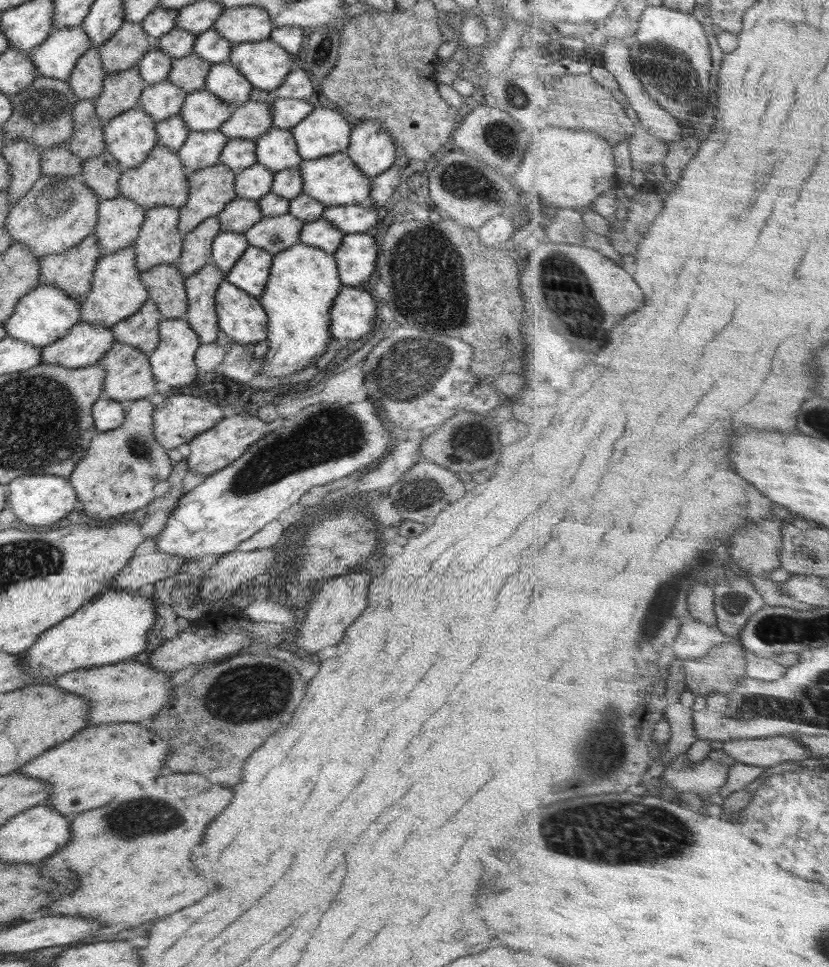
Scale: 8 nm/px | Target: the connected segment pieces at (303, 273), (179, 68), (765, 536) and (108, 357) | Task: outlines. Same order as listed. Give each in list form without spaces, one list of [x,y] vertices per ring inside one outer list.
[[[300,242],[273,255],[268,282],[258,297],[268,317],[264,375],[279,378],[305,370],[312,359],[324,353],[326,343],[332,338],[330,307],[341,286],[333,254]]]
[[[191,53],[189,56],[172,61],[167,80],[186,93],[205,90],[210,67],[210,63]]]
[[[762,520],[759,524],[747,527],[735,534],[732,539],[732,556],[734,557],[735,566],[743,572],[752,575],[768,578],[774,570],[782,568],[782,548],[784,548],[784,522],[777,520]]]
[[[114,341],[99,365],[106,372],[102,390],[109,399],[135,401],[156,393],[156,379],[148,356],[140,349]]]

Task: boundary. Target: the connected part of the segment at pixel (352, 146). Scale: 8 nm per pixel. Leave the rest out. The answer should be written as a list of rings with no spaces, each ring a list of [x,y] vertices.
[[[364,121],[351,131],[345,153],[360,172],[373,179],[393,166],[394,142],[378,121]]]

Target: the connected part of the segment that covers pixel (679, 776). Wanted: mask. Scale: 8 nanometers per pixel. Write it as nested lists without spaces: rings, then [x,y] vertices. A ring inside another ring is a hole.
[[[682,753],[666,767],[663,780],[669,782],[676,792],[693,792],[706,799],[712,793],[720,793],[728,784],[730,774],[730,765],[709,757],[696,763]]]

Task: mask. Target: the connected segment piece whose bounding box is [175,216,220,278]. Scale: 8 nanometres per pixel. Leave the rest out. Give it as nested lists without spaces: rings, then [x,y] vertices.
[[[214,216],[203,220],[192,232],[182,234],[183,252],[175,265],[184,278],[196,274],[212,262],[212,243],[219,232],[220,220]]]

